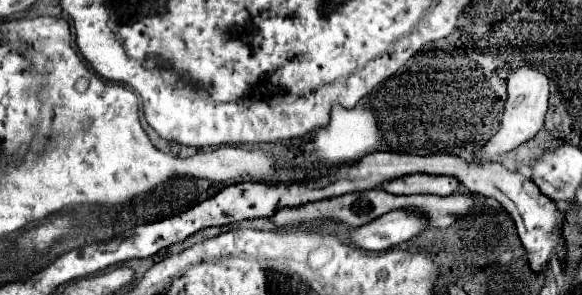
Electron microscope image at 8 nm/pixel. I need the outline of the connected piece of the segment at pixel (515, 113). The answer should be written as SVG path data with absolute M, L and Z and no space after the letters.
M529 65L509 71L507 93L509 93L509 99L505 103L501 129L483 147L479 161L493 159L495 155L501 155L505 151L519 147L521 143L531 139L543 127L543 119L545 119L545 113L547 113L547 99L549 99L549 79L547 79L545 73L541 73L537 67L529 67Z

